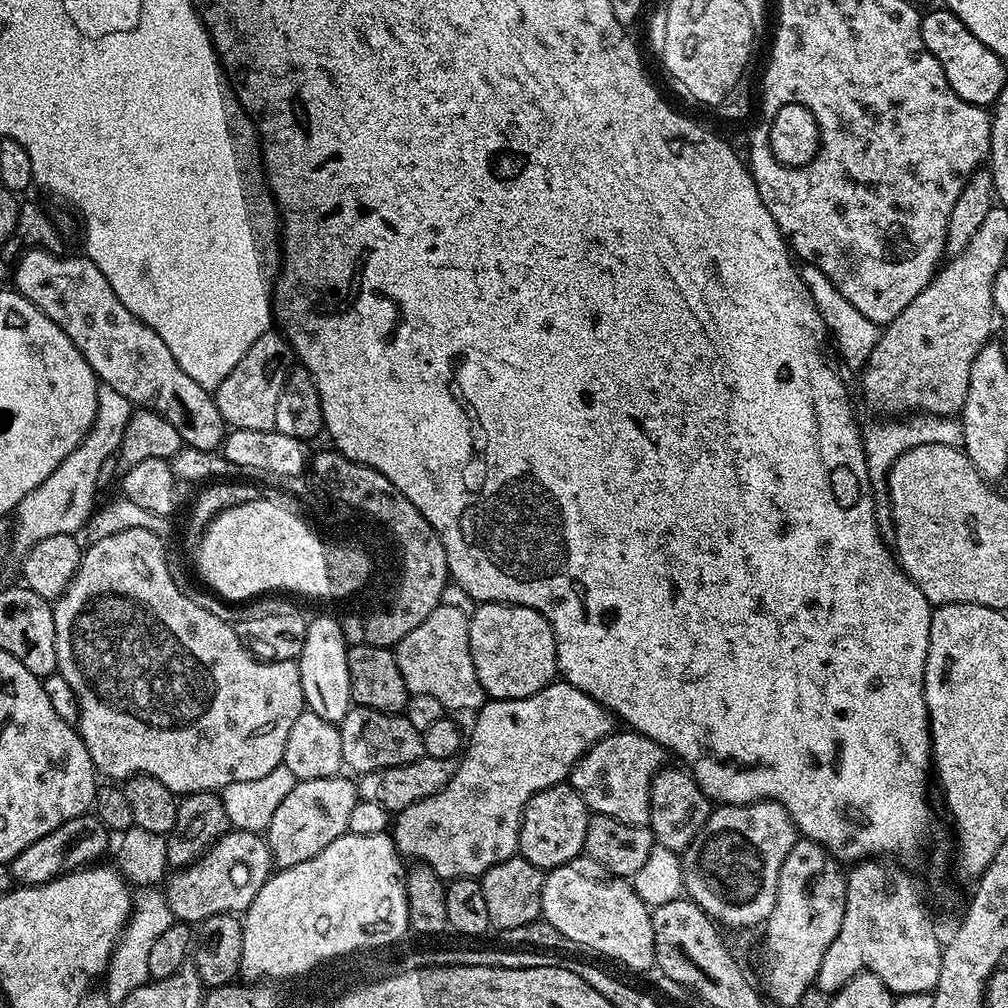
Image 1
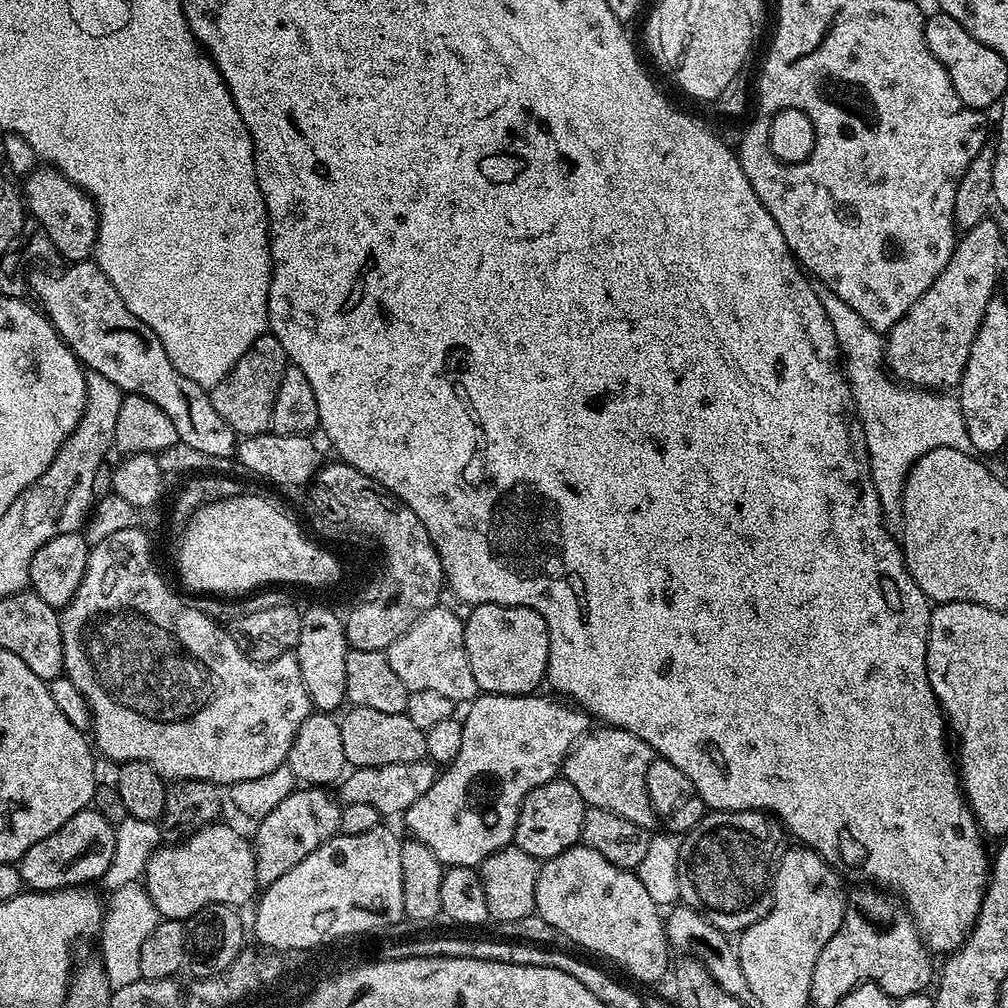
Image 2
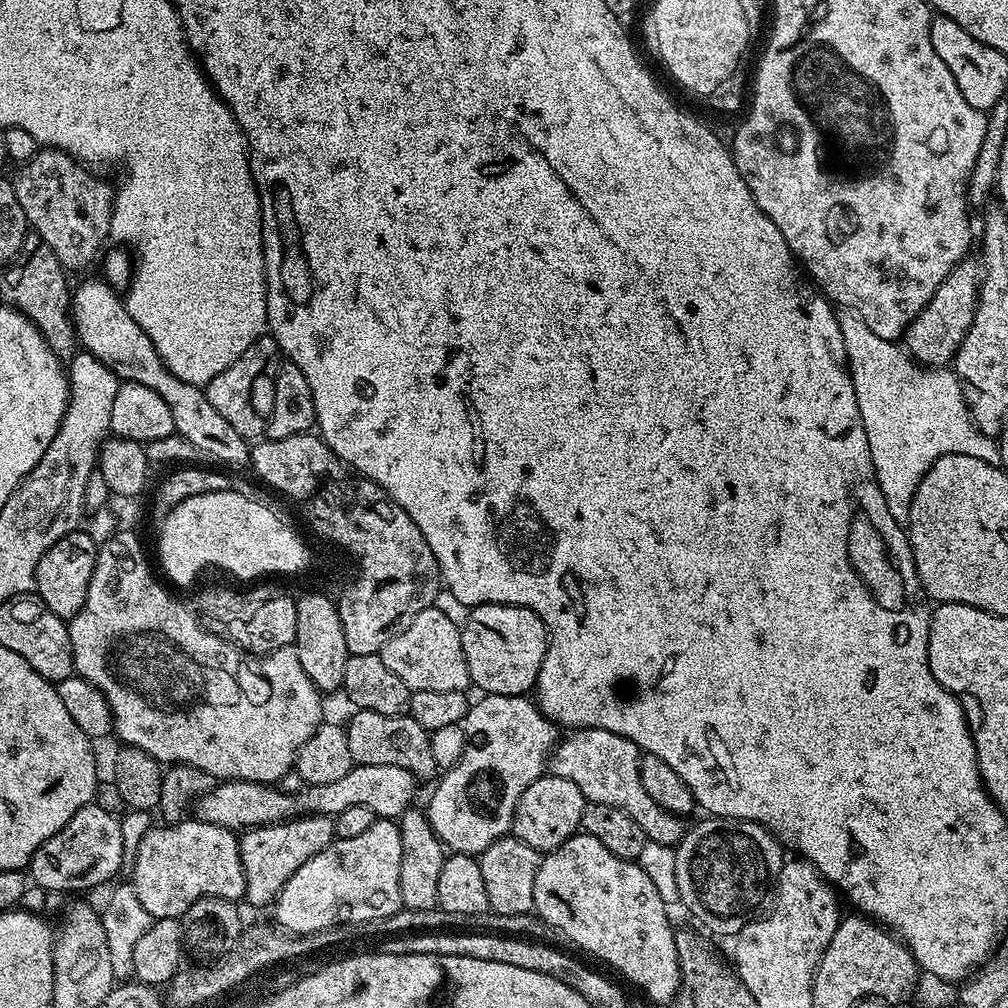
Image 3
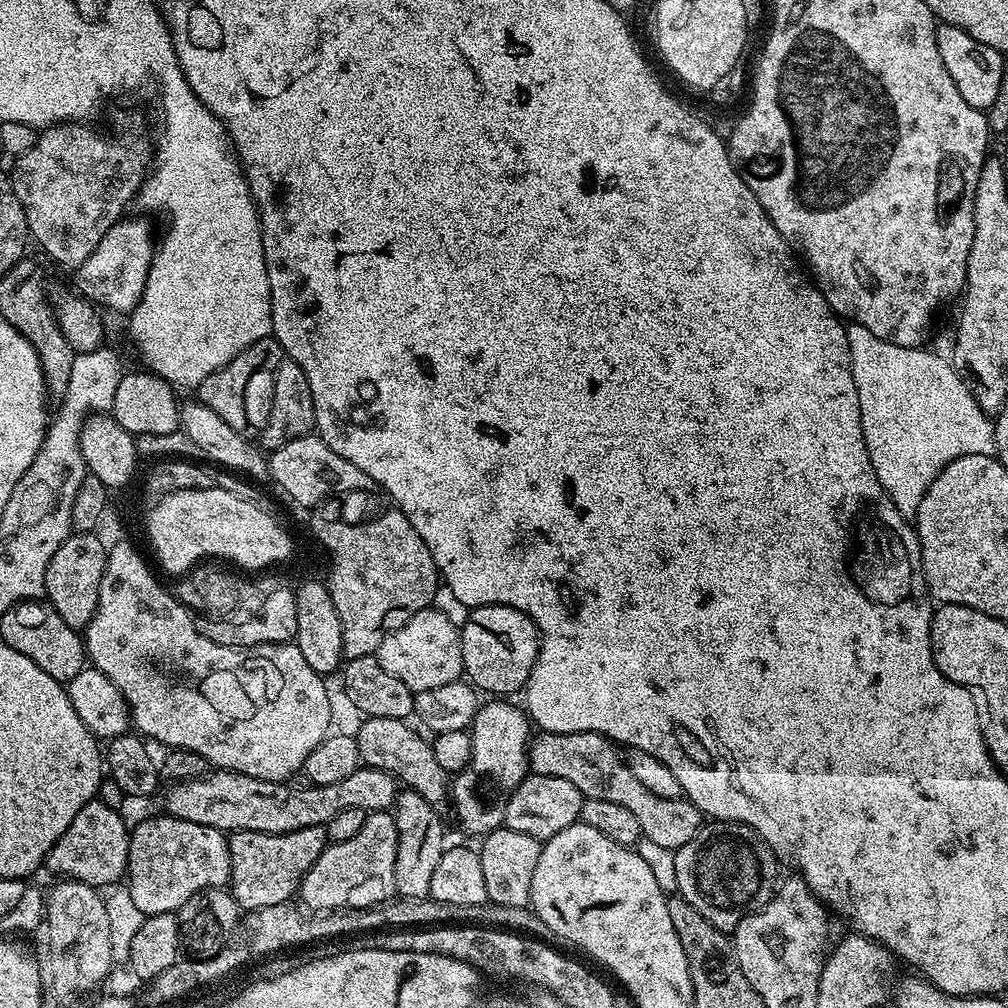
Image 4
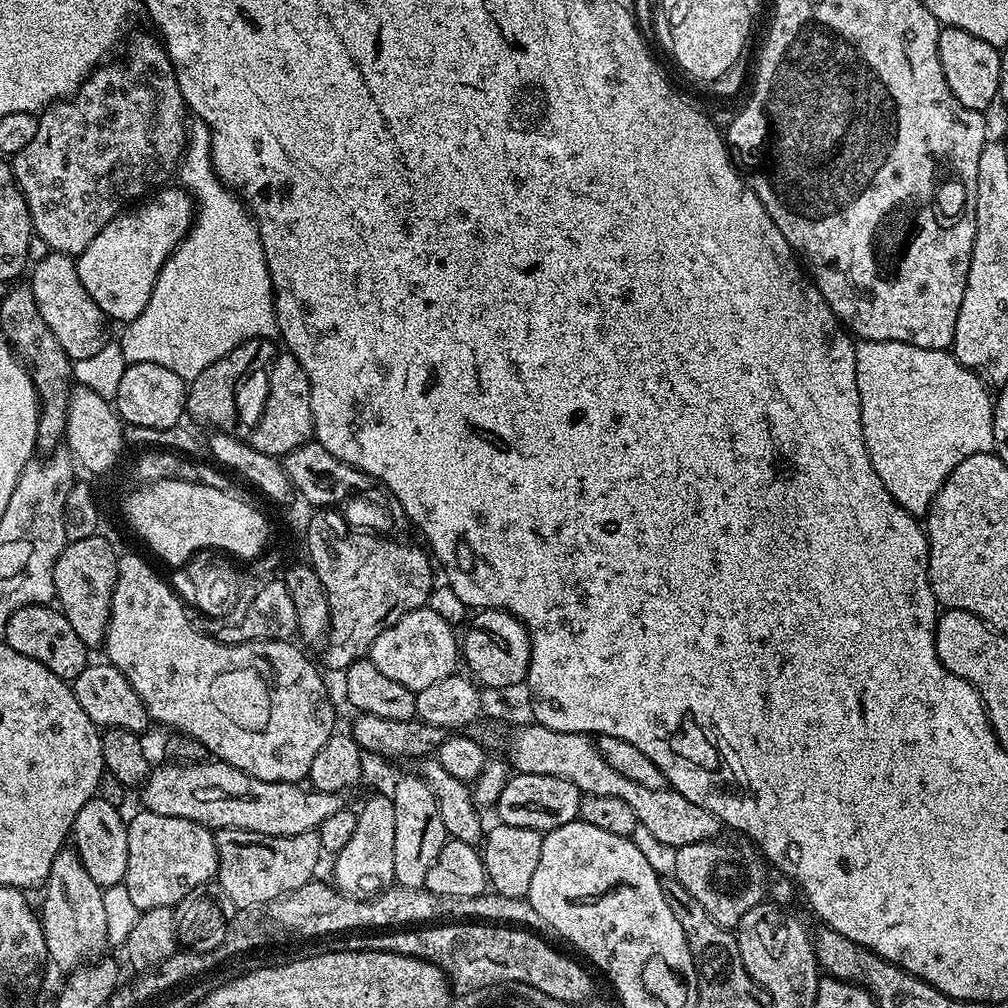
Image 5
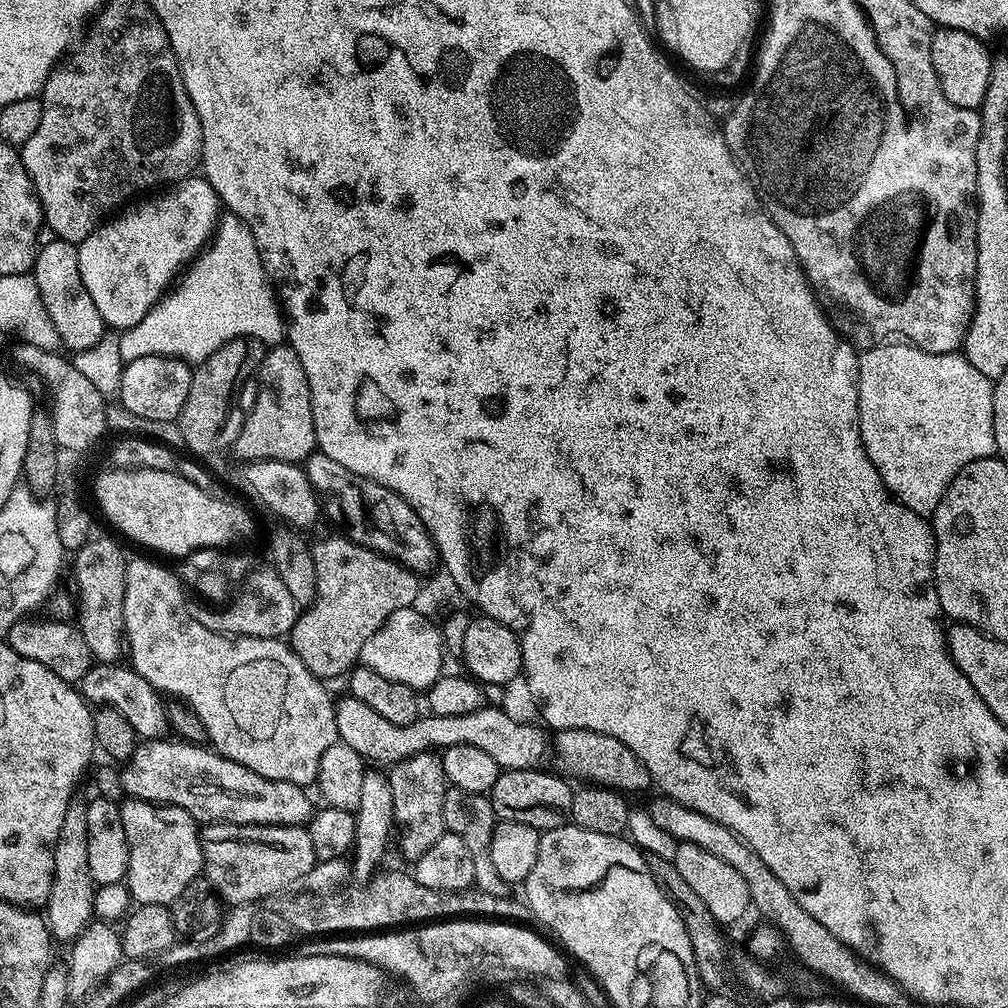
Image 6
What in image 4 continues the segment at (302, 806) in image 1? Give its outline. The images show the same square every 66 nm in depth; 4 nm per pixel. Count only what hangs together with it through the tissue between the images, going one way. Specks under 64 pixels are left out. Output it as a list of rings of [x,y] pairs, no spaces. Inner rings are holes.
[[[310,826],[282,834],[233,832],[228,836],[228,853],[232,879],[232,896],[244,910],[278,906],[291,901],[299,893],[305,874],[318,862],[330,841],[321,826]]]

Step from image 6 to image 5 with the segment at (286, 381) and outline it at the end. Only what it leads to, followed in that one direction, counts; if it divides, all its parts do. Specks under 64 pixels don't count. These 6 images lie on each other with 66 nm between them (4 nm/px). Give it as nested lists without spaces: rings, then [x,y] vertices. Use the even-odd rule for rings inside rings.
[[[287,350],[272,360],[268,368],[268,393],[264,396],[264,409],[260,421],[252,428],[250,443],[254,450],[277,458],[291,457],[295,448],[300,448],[313,439],[312,411],[310,410],[310,378],[302,370],[302,362]]]

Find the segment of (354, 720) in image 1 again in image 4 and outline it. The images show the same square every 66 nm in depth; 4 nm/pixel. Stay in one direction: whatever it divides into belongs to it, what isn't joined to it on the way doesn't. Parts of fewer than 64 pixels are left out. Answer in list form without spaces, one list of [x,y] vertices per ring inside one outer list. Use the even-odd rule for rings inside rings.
[[[370,716],[361,721],[360,729],[354,732],[361,765],[388,772],[405,789],[426,798],[436,812],[447,813],[450,808],[450,773],[442,770],[431,743],[427,739],[424,741],[408,720]]]

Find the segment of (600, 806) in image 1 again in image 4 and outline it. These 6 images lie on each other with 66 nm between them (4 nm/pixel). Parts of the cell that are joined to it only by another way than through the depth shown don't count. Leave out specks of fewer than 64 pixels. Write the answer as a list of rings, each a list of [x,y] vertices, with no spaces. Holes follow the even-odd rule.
[[[540,732],[531,741],[528,767],[538,776],[566,778],[566,782],[578,786],[578,790],[587,799],[602,798],[631,810],[640,827],[641,837],[657,846],[673,850],[686,846],[686,842],[698,834],[706,820],[704,813],[698,811],[687,798],[667,800],[658,798],[658,794],[650,794],[650,790],[646,790],[646,786],[634,778],[621,749],[607,736],[597,732]]]

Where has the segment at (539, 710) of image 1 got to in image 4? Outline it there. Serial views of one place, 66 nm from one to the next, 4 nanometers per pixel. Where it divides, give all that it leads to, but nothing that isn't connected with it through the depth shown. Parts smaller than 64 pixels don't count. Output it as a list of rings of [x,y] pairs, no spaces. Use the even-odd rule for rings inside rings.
[[[492,698],[481,703],[472,719],[472,754],[470,763],[455,773],[450,784],[450,808],[456,811],[456,820],[476,838],[501,827],[510,794],[529,775],[528,750],[534,728],[523,707],[508,704],[507,699]],[[532,732],[532,733],[531,733]],[[529,735],[529,736],[528,736]]]

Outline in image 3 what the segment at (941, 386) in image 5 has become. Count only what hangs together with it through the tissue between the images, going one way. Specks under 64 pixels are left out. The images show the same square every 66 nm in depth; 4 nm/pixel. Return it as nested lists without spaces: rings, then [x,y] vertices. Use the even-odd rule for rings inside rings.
[[[841,311],[838,319],[848,372],[854,382],[854,394],[858,398],[858,410],[866,430],[866,442],[870,442],[876,481],[882,490],[882,498],[886,498],[886,510],[894,514],[894,522],[906,526],[910,522],[910,502],[914,502],[914,490],[938,458],[946,454],[970,454],[970,458],[982,458],[982,462],[999,465],[1000,446],[993,437],[983,436],[973,424],[964,401],[964,384],[955,371],[944,366],[917,364],[897,341],[878,338],[878,334],[874,334],[868,323],[855,312]]]

